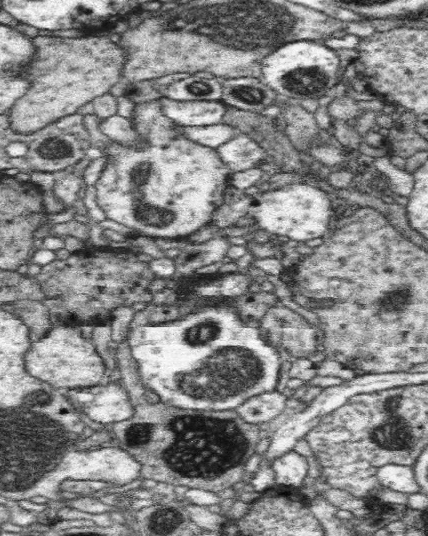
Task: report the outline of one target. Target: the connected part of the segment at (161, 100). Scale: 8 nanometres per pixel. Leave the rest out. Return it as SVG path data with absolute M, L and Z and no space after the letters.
M163 96L158 98L158 104L160 104L162 116L179 127L201 127L221 124L226 111L226 105L221 101L215 100L181 102Z

